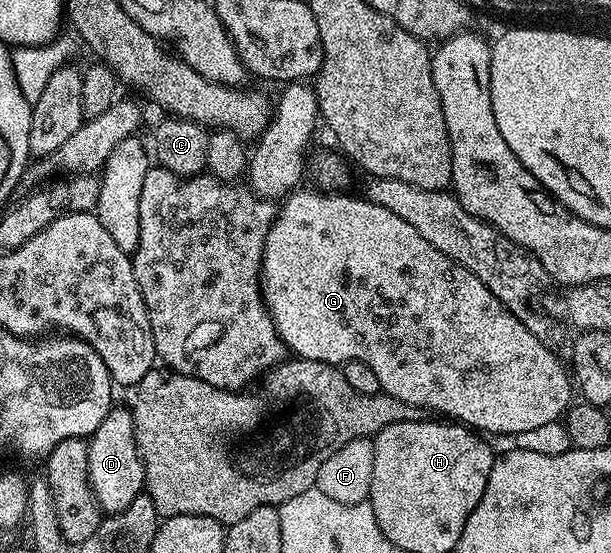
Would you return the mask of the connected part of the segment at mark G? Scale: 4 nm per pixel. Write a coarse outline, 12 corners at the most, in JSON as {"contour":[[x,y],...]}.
{"contour":[[300,187],[261,288],[296,358],[480,434],[573,377],[389,207]]}

